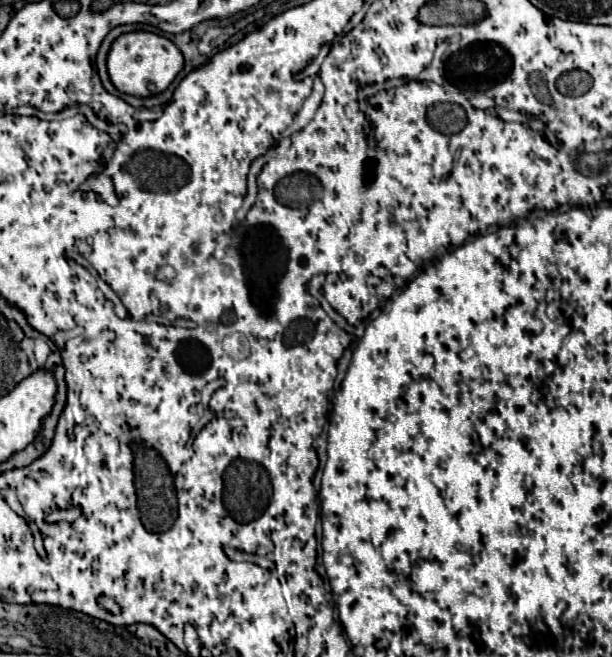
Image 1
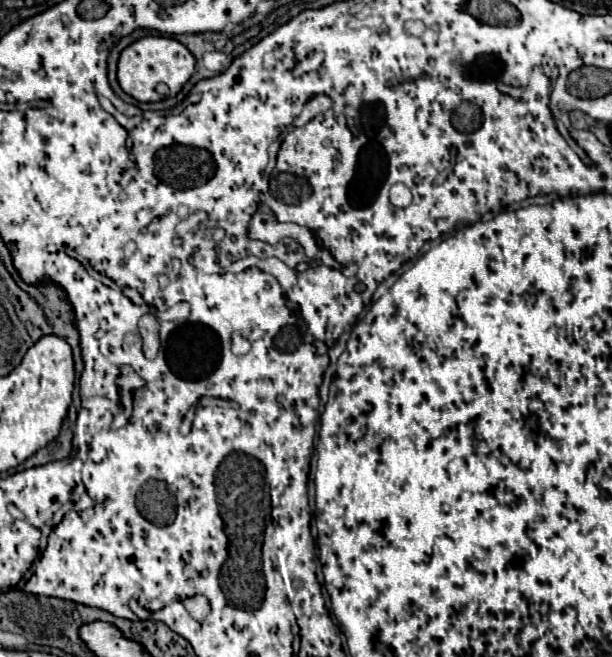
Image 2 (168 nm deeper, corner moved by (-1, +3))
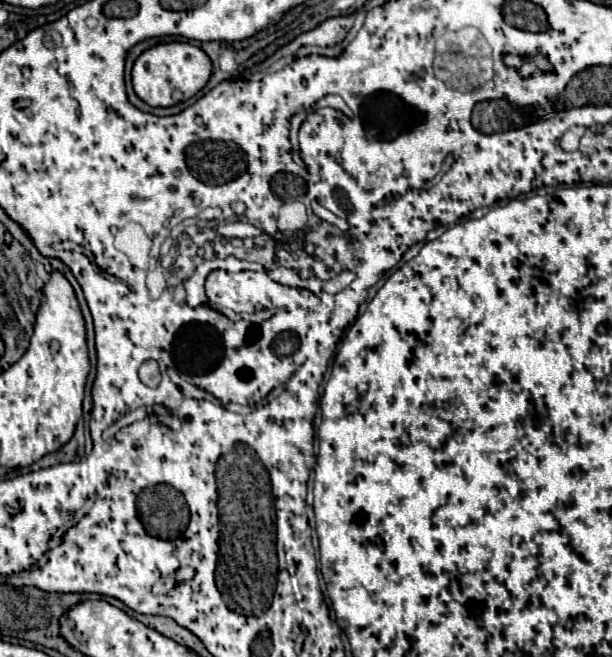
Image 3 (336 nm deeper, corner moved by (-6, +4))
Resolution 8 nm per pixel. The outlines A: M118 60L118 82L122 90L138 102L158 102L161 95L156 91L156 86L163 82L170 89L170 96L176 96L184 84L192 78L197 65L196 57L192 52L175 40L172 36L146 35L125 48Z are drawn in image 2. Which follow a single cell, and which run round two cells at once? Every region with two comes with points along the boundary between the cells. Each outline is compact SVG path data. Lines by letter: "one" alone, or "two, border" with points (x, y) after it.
A: one

